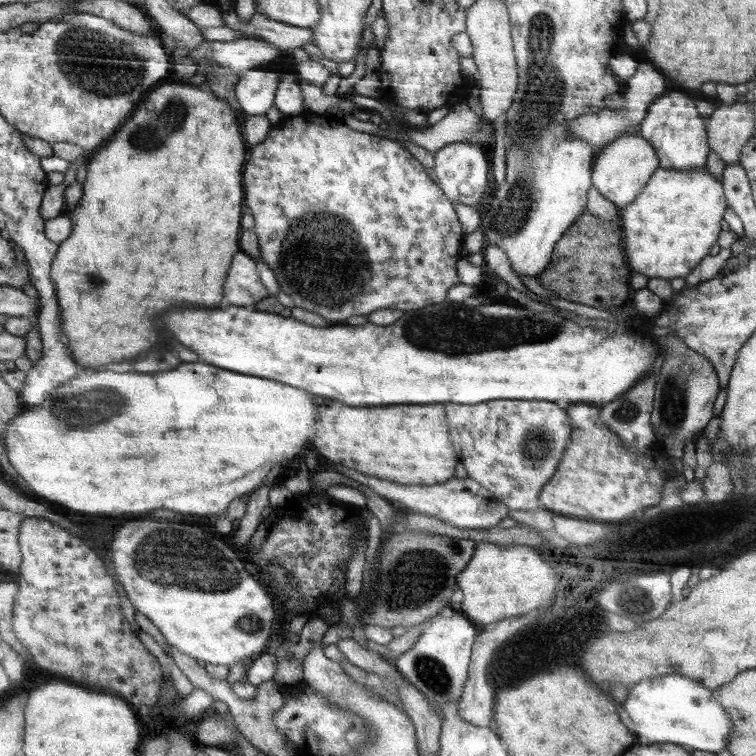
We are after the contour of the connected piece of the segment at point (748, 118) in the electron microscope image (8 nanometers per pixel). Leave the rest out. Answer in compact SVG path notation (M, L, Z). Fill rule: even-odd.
M722 104L706 119L707 142L728 164L739 162L744 144L755 130L753 104Z

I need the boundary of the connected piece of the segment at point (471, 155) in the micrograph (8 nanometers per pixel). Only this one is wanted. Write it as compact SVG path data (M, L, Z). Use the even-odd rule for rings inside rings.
M456 142L448 144L442 149L433 153L434 174L436 174L439 187L448 198L456 204L466 204L479 206L486 188L488 188L488 172L490 172L489 150L480 148L476 144L466 144L466 142Z

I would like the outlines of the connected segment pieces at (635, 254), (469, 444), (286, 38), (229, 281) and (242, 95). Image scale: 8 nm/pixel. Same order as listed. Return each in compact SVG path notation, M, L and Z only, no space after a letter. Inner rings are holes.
M658 168L647 182L642 193L631 205L619 210L620 222L624 231L624 250L628 264L634 273L639 272L650 278L684 278L694 270L694 266L708 256L710 248L716 244L720 234L722 214L726 212L726 191L722 190L720 179L707 169L674 170Z
M495 400L467 405L448 403L447 421L452 426L452 442L456 442L456 450L460 450L460 458L464 458L470 478L491 490L495 498L506 503L509 509L541 508L538 506L538 494L554 476L574 430L565 405L543 400Z
M235 10L222 12L222 15L225 26L228 28L241 30L250 36L257 36L276 46L281 53L288 53L290 49L313 43L313 34L310 29L272 20L258 11L255 11L248 21L238 17Z
M243 250L236 253L231 264L232 274L226 276L224 294L231 305L253 307L269 296L256 272L256 259Z
M262 68L248 70L236 84L234 92L242 113L251 116L266 115L275 106L275 93L279 89L281 74Z

